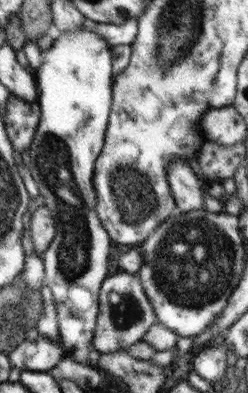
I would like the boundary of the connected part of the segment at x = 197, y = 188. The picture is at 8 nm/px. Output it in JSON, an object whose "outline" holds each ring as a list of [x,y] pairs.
{"outline":[[[176,159],[168,166],[167,180],[175,204],[182,212],[192,212],[203,207],[203,182],[184,159]]]}

